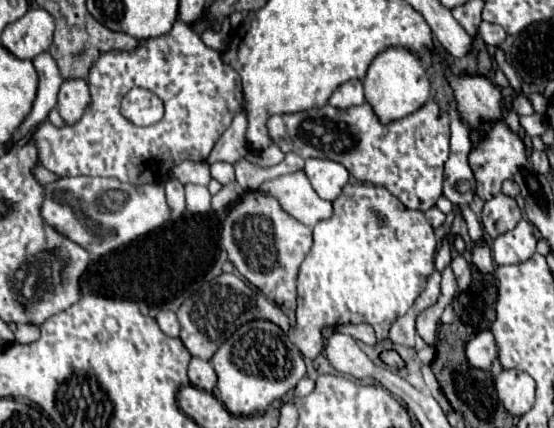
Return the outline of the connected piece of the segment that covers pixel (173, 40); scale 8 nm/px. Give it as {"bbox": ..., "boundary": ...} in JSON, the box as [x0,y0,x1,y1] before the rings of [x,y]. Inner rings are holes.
{"bbox":[34,20,242,184],"boundary":[[[176,20],[172,32],[144,40],[142,46],[132,52],[112,50],[100,56],[90,70],[88,86],[90,86],[92,104],[88,106],[78,124],[56,128],[50,122],[44,122],[34,132],[34,140],[40,152],[38,162],[58,176],[112,176],[118,178],[120,182],[130,182],[130,184],[144,184],[154,180],[164,182],[168,180],[170,170],[176,164],[184,160],[204,162],[214,144],[218,142],[218,138],[222,136],[222,132],[230,126],[234,114],[242,106],[242,82],[236,70],[222,60],[220,52],[208,48],[202,42],[202,38],[182,20]],[[134,86],[146,88],[154,92],[158,98],[162,98],[166,112],[158,124],[138,128],[120,114],[120,100]]]}

